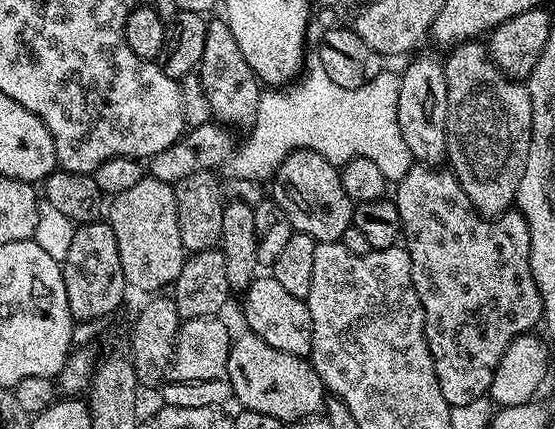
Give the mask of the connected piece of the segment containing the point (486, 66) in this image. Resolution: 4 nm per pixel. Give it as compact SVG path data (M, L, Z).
M462 42L453 49L450 57L445 57L444 67L446 70L446 89L448 90L448 118L446 119L446 160L449 171L453 172L458 180L458 185L464 190L466 198L472 202L472 206L480 215L493 218L502 215L503 212L511 211L518 195L520 178L524 178L524 166L528 166L528 150L532 142L532 98L530 89L525 83L510 79L509 76L494 65L488 55L488 48L482 42Z

